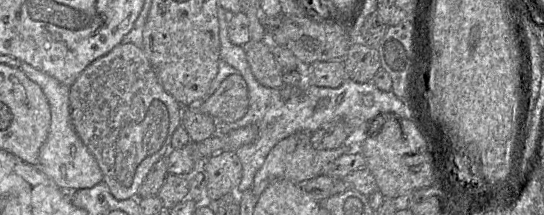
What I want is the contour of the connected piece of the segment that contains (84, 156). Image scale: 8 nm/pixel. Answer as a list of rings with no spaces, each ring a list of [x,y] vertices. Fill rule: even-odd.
[[[22,62],[19,68],[30,80],[40,86],[47,98],[51,113],[47,139],[40,148],[38,164],[33,166],[36,166],[60,189],[66,191],[91,188],[103,183],[103,175],[97,161],[73,128],[69,105],[70,86],[60,83],[52,76],[35,69],[28,63]]]

